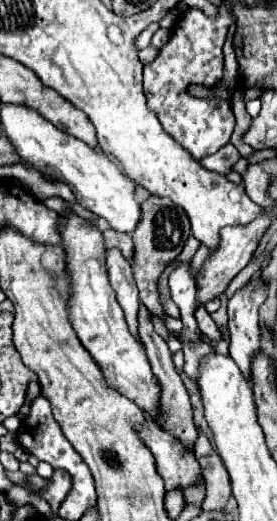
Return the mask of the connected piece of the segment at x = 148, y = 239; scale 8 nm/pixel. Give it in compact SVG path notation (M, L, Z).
M149 196L143 204L143 218L141 224L137 226L137 232L133 232L133 244L135 244L135 254L131 258L131 268L133 268L133 276L139 288L139 300L147 306L147 310L157 316L159 320L165 320L165 312L163 306L159 302L159 276L163 274L163 270L177 260L177 256L181 254L189 234L191 234L191 224L189 218L185 216L185 212L181 212L181 208L177 208L177 204L173 204L167 198L159 198L159 196Z

